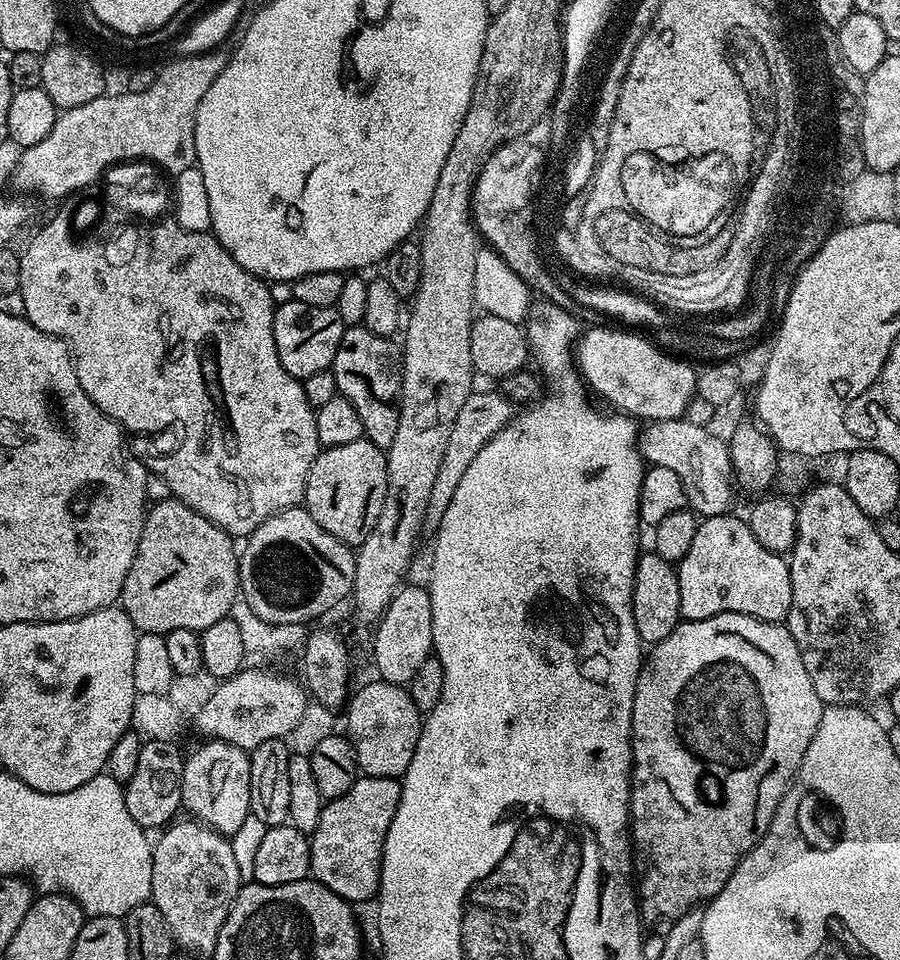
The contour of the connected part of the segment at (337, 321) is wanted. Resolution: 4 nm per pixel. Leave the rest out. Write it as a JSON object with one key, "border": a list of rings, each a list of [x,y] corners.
{"border":[[[294,299],[276,304],[274,346],[278,350],[278,362],[282,362],[286,374],[295,376],[301,382],[310,378],[310,374],[329,371],[345,327],[335,308],[305,306]]]}

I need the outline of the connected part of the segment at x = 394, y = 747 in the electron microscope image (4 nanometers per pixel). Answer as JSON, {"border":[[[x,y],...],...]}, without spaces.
{"border":[[[372,678],[369,684],[351,693],[346,705],[348,712],[347,739],[356,755],[357,769],[365,776],[390,778],[403,777],[414,758],[422,727],[422,713],[414,706],[407,687],[387,684],[379,678]]]}

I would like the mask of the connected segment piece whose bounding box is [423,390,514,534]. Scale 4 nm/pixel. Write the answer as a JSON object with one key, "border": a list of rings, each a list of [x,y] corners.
{"border":[[[474,390],[466,398],[462,411],[458,413],[458,422],[454,422],[454,430],[450,430],[450,442],[446,442],[446,454],[442,458],[442,466],[438,466],[438,478],[434,478],[434,490],[430,490],[430,502],[426,506],[423,531],[434,534],[442,522],[442,514],[446,514],[446,506],[450,506],[450,498],[454,498],[454,490],[458,490],[458,482],[462,482],[462,474],[466,474],[466,466],[474,462],[478,450],[507,426],[514,415],[514,405],[499,391],[480,392]]]}

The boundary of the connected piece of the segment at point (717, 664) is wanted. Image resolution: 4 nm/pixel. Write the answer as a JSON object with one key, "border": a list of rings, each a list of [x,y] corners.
{"border":[[[723,612],[710,618],[701,620],[684,620],[672,631],[670,638],[662,638],[662,642],[651,645],[649,654],[643,661],[640,669],[640,677],[636,683],[636,693],[634,694],[634,710],[632,711],[632,795],[630,797],[630,844],[634,849],[634,872],[638,877],[638,907],[641,917],[645,921],[653,922],[656,919],[668,918],[675,920],[678,916],[692,908],[697,907],[701,902],[707,902],[713,896],[717,896],[726,886],[732,871],[740,864],[742,857],[748,853],[752,847],[758,843],[766,834],[778,806],[782,802],[785,792],[793,783],[794,777],[799,773],[800,763],[806,754],[806,746],[810,746],[810,738],[814,738],[814,730],[818,730],[818,722],[822,722],[822,714],[826,705],[818,698],[818,693],[814,690],[814,682],[810,682],[810,674],[806,674],[806,665],[802,662],[802,654],[794,642],[794,638],[789,634],[787,627],[783,623],[771,620],[759,620],[746,614],[737,612]]]}

